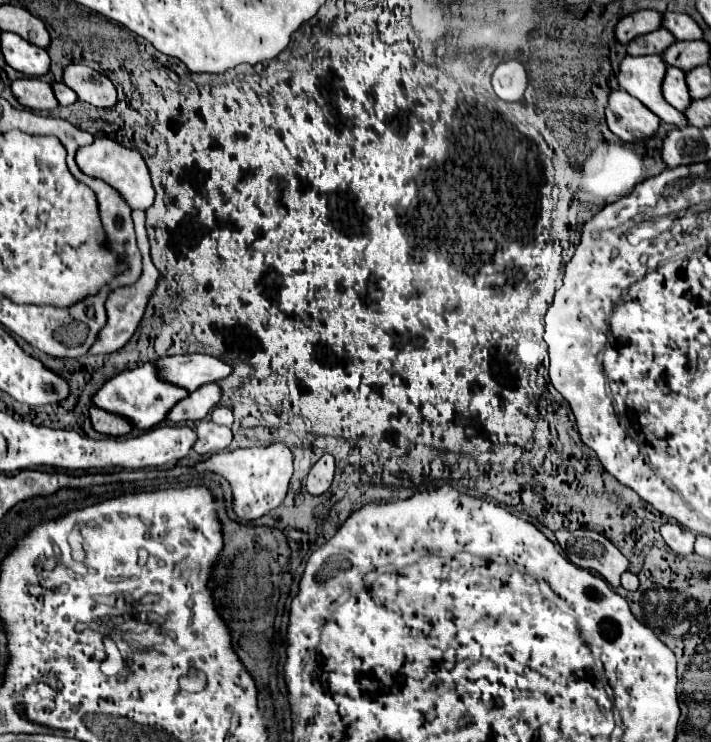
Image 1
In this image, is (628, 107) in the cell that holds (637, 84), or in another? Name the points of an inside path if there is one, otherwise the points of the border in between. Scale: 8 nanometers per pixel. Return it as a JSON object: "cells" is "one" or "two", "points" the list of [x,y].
{"cells":"two","points":[[620,88],[627,91],[630,96],[636,97],[640,104],[645,105],[647,109],[655,113],[663,123]]}

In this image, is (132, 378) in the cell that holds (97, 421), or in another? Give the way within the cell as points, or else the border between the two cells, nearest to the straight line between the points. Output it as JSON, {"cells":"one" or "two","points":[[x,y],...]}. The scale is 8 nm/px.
{"cells":"two","points":[[92,406],[108,411],[113,415],[127,418],[127,421],[134,428]]}

